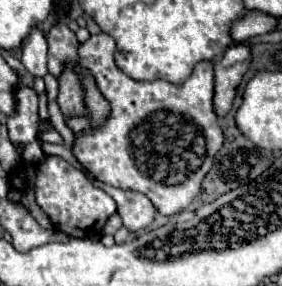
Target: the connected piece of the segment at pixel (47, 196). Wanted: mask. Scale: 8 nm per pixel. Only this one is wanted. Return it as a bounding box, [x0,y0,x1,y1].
[31,155,117,237]

